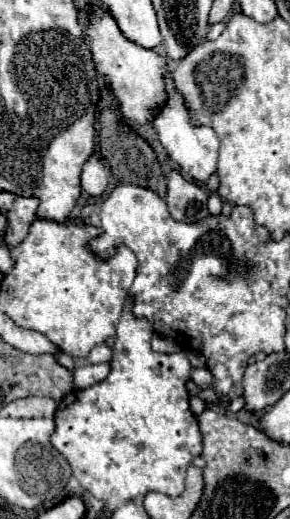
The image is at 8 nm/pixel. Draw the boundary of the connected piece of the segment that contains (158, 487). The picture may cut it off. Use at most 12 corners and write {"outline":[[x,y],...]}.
{"outline":[[128,295],[110,375],[52,445],[102,501],[178,497],[202,453],[182,351]]}

